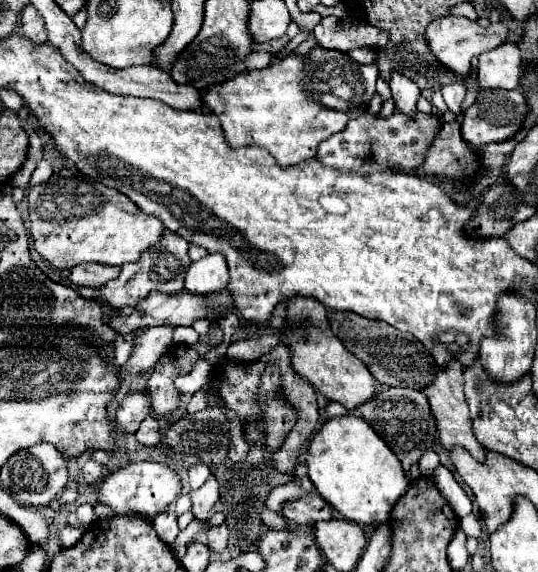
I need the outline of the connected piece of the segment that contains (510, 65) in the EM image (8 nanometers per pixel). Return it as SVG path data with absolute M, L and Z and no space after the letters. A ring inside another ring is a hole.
M502 43L478 57L478 83L482 89L516 89L520 75L522 57L514 43Z

